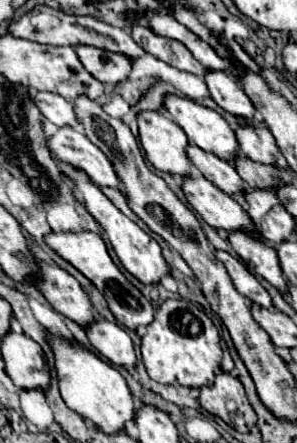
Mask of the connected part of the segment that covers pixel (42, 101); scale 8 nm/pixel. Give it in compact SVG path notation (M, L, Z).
M39 91L35 95L35 103L41 109L41 113L51 123L55 123L57 127L75 127L75 125L79 125L79 119L77 119L77 113L75 113L73 105L67 99L63 99L61 95Z

